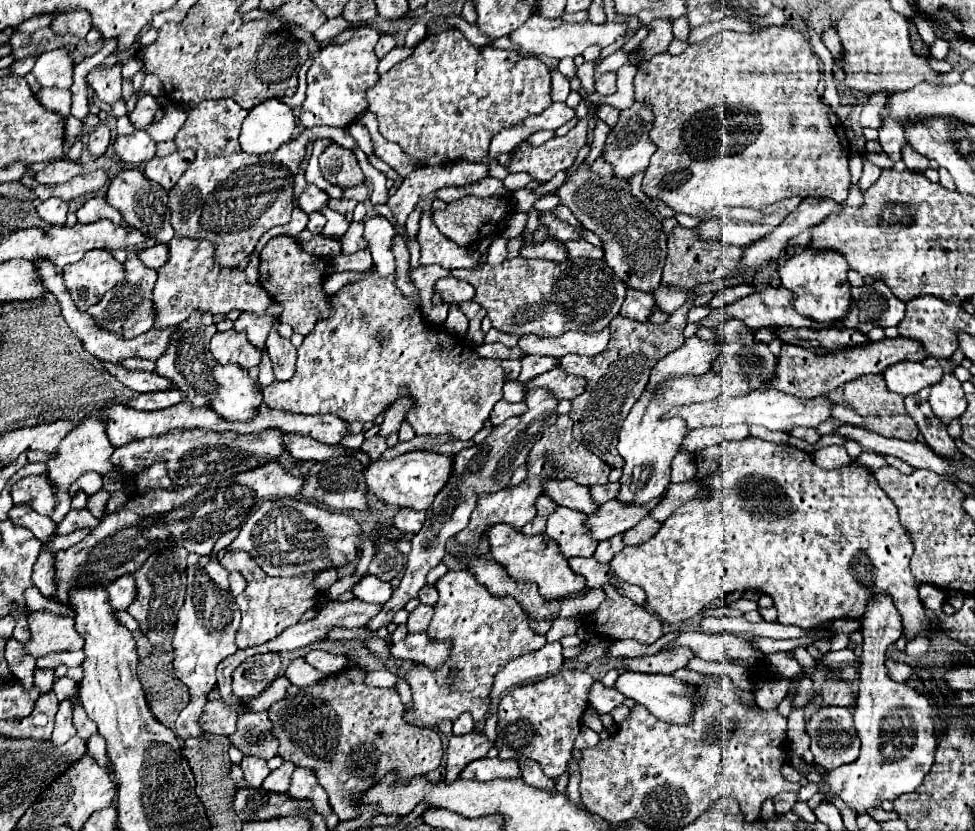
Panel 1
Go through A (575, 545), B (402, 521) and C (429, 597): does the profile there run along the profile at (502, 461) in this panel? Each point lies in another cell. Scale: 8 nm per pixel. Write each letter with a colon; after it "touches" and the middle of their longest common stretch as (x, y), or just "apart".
A: apart
B: touches (422, 525)
C: touches (419, 590)

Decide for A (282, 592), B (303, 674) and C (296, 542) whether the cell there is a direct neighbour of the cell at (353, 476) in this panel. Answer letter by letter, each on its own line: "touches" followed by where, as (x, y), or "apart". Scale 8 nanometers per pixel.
A: apart
B: apart
C: touches (339, 512)

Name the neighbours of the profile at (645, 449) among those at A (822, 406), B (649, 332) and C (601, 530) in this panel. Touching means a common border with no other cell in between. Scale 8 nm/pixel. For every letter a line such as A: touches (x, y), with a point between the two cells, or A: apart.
A: touches (699, 402)
B: touches (621, 428)
C: touches (636, 503)

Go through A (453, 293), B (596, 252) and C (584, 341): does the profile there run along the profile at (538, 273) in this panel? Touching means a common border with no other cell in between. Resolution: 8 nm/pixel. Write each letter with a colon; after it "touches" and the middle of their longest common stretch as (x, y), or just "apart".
A: touches (468, 282)
B: touches (585, 257)
C: touches (562, 333)

